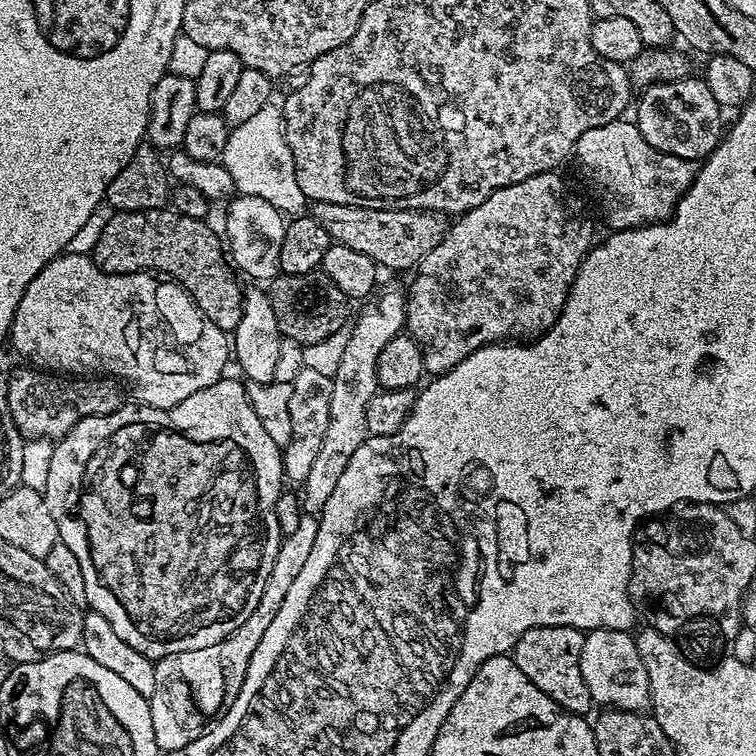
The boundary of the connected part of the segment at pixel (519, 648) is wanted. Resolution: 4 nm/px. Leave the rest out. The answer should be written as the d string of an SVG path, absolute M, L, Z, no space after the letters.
M542 626L534 630L526 630L522 638L518 638L514 649L514 659L518 670L542 690L558 707L568 712L588 714L594 708L594 701L583 681L582 671L579 665L582 644L585 633L579 628L570 626Z

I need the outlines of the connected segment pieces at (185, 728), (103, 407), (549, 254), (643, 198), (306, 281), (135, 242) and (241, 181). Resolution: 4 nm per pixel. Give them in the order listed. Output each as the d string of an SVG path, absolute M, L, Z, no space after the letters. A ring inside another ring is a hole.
M304 514L298 530L281 539L278 558L274 558L270 578L266 578L266 590L262 590L262 598L258 598L254 614L250 614L250 618L246 618L246 622L242 622L242 626L238 626L234 634L230 634L222 642L214 642L214 646L202 646L202 650L170 654L155 661L154 694L148 705L154 722L154 738L161 753L170 754L174 750L182 750L182 746L197 740L217 715L216 704L220 710L226 710L234 702L234 698L238 698L242 682L246 678L246 670L250 666L250 658L254 650L258 650L258 642L262 642L266 626L270 626L274 614L282 610L282 601L290 591L294 578L298 578L302 565L308 561L314 538L318 538L319 525L319 519L315 515ZM192 684L216 684L216 700L212 696L204 700L203 694L196 692Z
M32 366L23 367L8 377L8 405L14 426L25 438L59 438L78 426L82 418L114 414L126 403L126 397L120 393L121 385L115 379L67 380L64 376L56 376L60 374L49 374Z
M556 170L534 174L534 178L526 178L522 182L514 182L502 190L494 190L494 194L490 194L490 198L486 198L486 202L482 202L482 206L474 206L474 210L463 213L449 227L447 238L438 242L438 246L434 246L434 250L430 250L430 254L426 254L426 258L420 260L418 271L415 273L415 275L417 274L416 281L413 282L412 289L407 289L406 292L408 305L406 332L416 341L421 350L425 373L449 372L451 368L458 366L458 362L462 362L462 358L474 354L474 350L485 348L488 344L507 341L509 338L535 338L554 326L554 322L560 317L560 311L566 302L568 292L572 289L572 283L580 269L580 263L588 255L588 249L594 244L588 212L584 209L583 202L568 189L567 182L559 176L560 174Z
M628 118L586 130L586 134L578 138L574 160L580 163L585 182L600 199L612 230L641 228L643 224L667 220L698 171L693 161L654 150Z
M323 270L310 274L279 274L270 281L270 295L281 337L285 341L293 340L297 346L322 342L330 338L330 334L341 331L344 323L349 323L350 301Z
M168 206L145 212L116 212L96 244L94 259L103 272L110 274L147 270L175 280L191 294L206 319L225 334L235 333L242 318L245 289L236 281L237 273L226 259L221 237L216 237L204 220L183 216Z
M269 102L254 114L254 118L246 118L246 122L229 131L226 167L239 195L262 198L288 218L295 218L305 211L306 197L302 194L302 186L298 186L294 158L284 133L284 113L277 105L275 108L275 103Z

